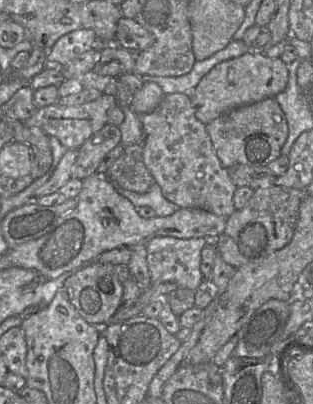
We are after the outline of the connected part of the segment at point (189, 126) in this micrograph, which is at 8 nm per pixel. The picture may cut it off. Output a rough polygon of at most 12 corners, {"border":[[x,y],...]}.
{"border":[[190,96],[141,115],[143,161],[180,208],[234,213],[237,186]]}

